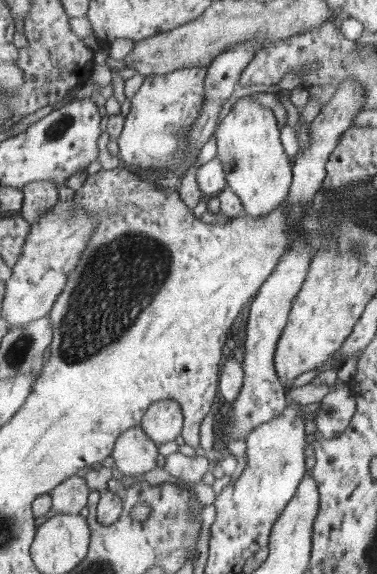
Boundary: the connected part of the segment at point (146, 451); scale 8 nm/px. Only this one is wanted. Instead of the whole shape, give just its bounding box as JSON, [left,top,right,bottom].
[112,424,158,476]

